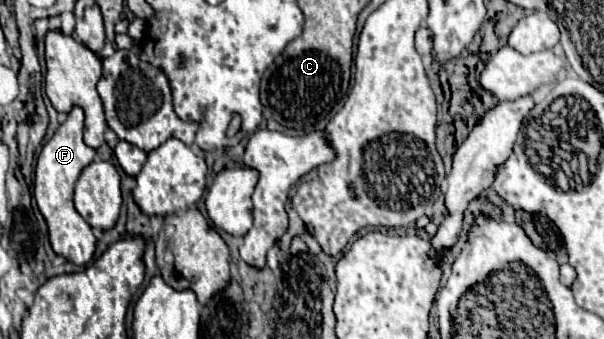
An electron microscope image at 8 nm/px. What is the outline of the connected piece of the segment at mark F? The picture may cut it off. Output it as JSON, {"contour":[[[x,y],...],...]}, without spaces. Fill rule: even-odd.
{"contour":[[[73,107],[67,115],[65,123],[59,125],[55,135],[43,145],[37,167],[35,167],[35,201],[39,211],[43,213],[47,227],[49,227],[49,239],[55,253],[67,257],[75,265],[85,265],[93,259],[95,253],[95,235],[91,233],[91,225],[75,211],[73,203],[73,187],[75,181],[85,165],[89,165],[95,159],[95,149],[85,145],[83,141],[83,109]]]}

